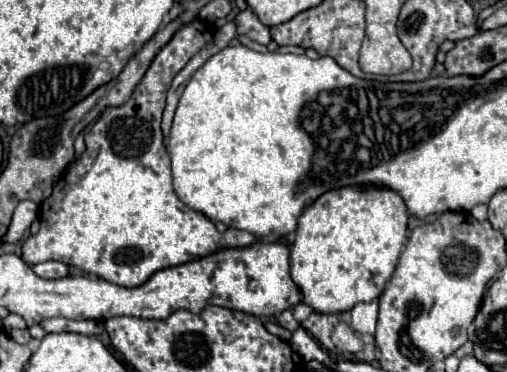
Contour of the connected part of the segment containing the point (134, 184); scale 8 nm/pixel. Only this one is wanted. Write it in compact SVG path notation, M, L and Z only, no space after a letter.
M195 19L193 23L187 23L185 27L181 27L181 29L173 35L173 39L157 53L157 57L153 59L153 63L151 63L151 67L147 69L145 77L141 79L141 83L137 85L137 89L133 91L131 99L129 99L125 105L121 105L121 107L107 107L107 109L103 111L103 115L93 123L93 127L91 127L89 133L85 135L87 153L85 153L79 161L75 161L75 163L65 171L65 175L63 175L63 177L57 181L57 185L53 187L51 197L47 197L47 199L39 205L39 219L41 219L41 225L43 225L43 227L39 229L37 235L29 237L29 239L23 243L23 253L21 253L21 257L23 257L25 263L37 265L37 263L55 259L55 261L61 261L61 263L65 263L65 265L75 265L75 267L79 267L81 271L89 273L89 275L95 273L95 275L99 275L101 279L105 279L105 281L109 281L109 283L115 283L115 285L121 285L121 287L139 287L139 285L143 285L155 271L161 271L161 269L167 269L167 267L175 267L175 265L181 265L181 263L189 263L189 261L193 261L193 259L201 259L201 257L213 253L215 249L223 249L223 247L247 247L247 245L251 245L251 243L255 241L255 235L251 235L251 233L247 233L247 231L239 231L239 229L227 229L225 233L219 233L219 231L215 229L215 225L213 225L205 215L201 215L201 213L189 209L189 207L175 195L173 185L169 183L169 181L171 181L171 167L169 167L167 149L163 147L161 111L163 111L163 107L165 107L165 95L167 95L167 89L169 89L169 85L171 85L171 79L173 79L173 77L177 75L177 71L181 71L181 67L185 67L185 63L187 63L201 47L205 47L207 41L209 41L209 29L205 27L203 21L201 21L201 23L197 23L197 21L199 21L199 19Z

